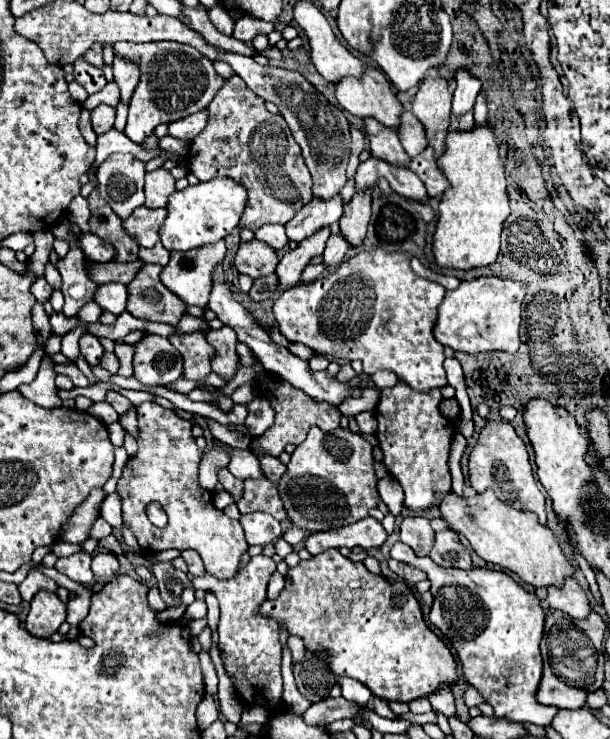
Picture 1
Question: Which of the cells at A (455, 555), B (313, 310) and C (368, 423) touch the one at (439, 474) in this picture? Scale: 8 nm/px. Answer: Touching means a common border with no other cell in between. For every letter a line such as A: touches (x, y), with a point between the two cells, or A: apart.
A: apart
B: touches (418, 390)
C: touches (376, 420)

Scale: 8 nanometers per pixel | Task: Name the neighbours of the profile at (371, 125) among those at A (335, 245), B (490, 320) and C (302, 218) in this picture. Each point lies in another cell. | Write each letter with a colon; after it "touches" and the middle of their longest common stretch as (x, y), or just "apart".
A: apart
B: apart
C: apart

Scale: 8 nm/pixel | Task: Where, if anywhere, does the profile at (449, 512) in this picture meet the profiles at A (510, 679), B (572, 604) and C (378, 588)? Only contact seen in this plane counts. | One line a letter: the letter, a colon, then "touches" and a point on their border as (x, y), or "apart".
A: touches (497, 568)
B: touches (560, 585)
C: apart

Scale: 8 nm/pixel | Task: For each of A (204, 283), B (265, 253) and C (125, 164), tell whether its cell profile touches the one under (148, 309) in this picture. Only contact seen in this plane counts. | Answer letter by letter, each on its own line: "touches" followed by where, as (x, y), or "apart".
A: touches (170, 290)
B: apart
C: apart

